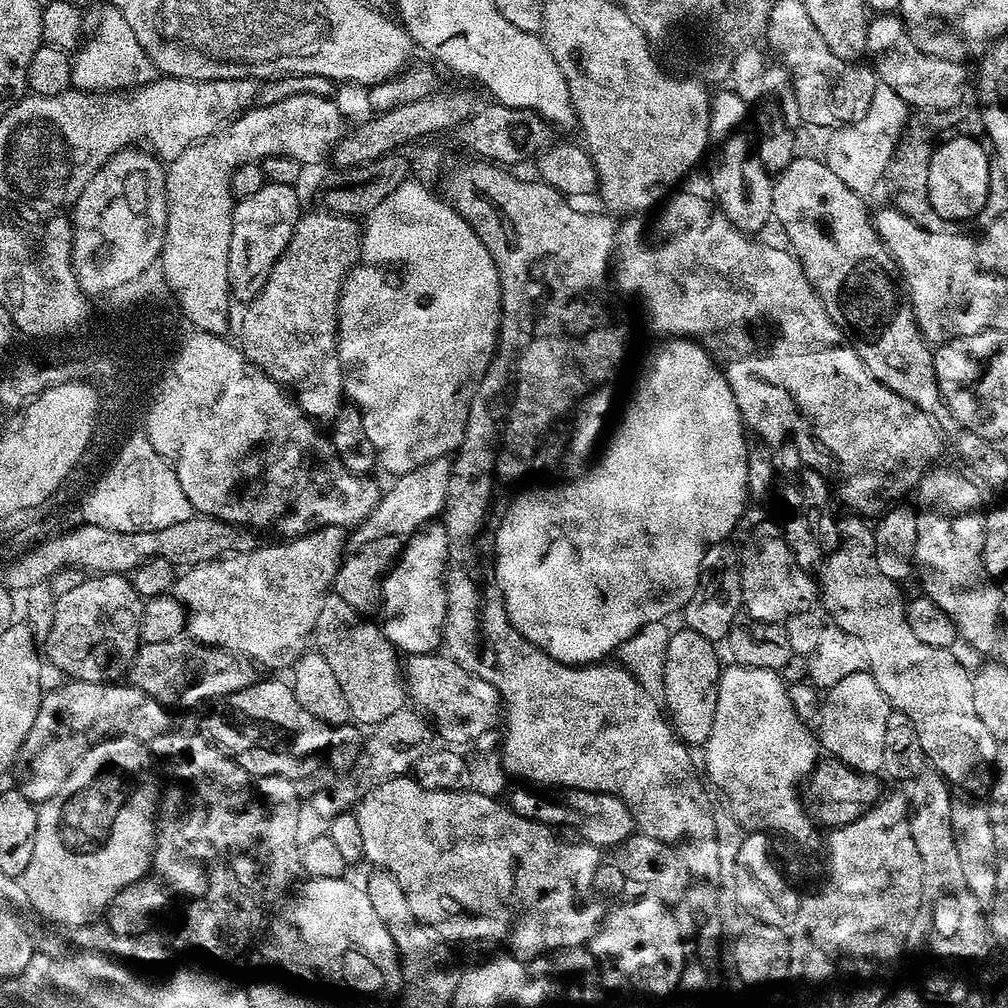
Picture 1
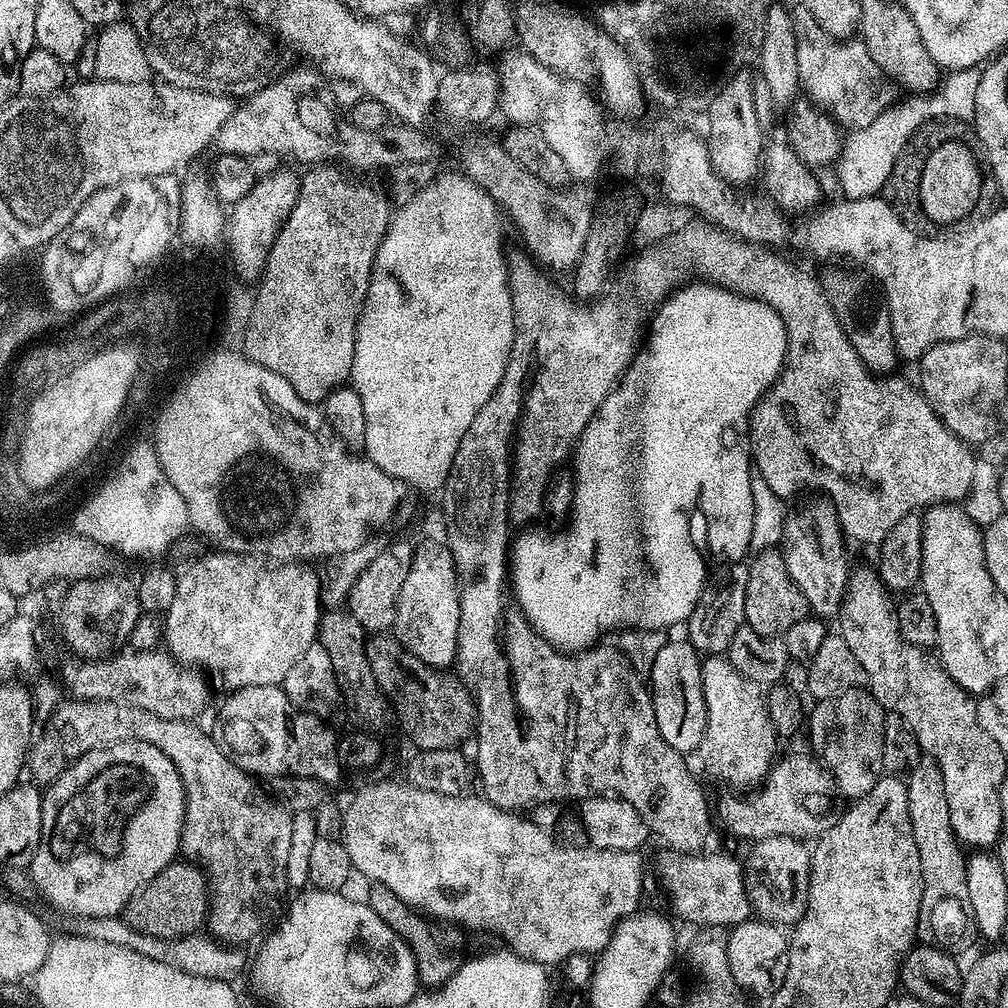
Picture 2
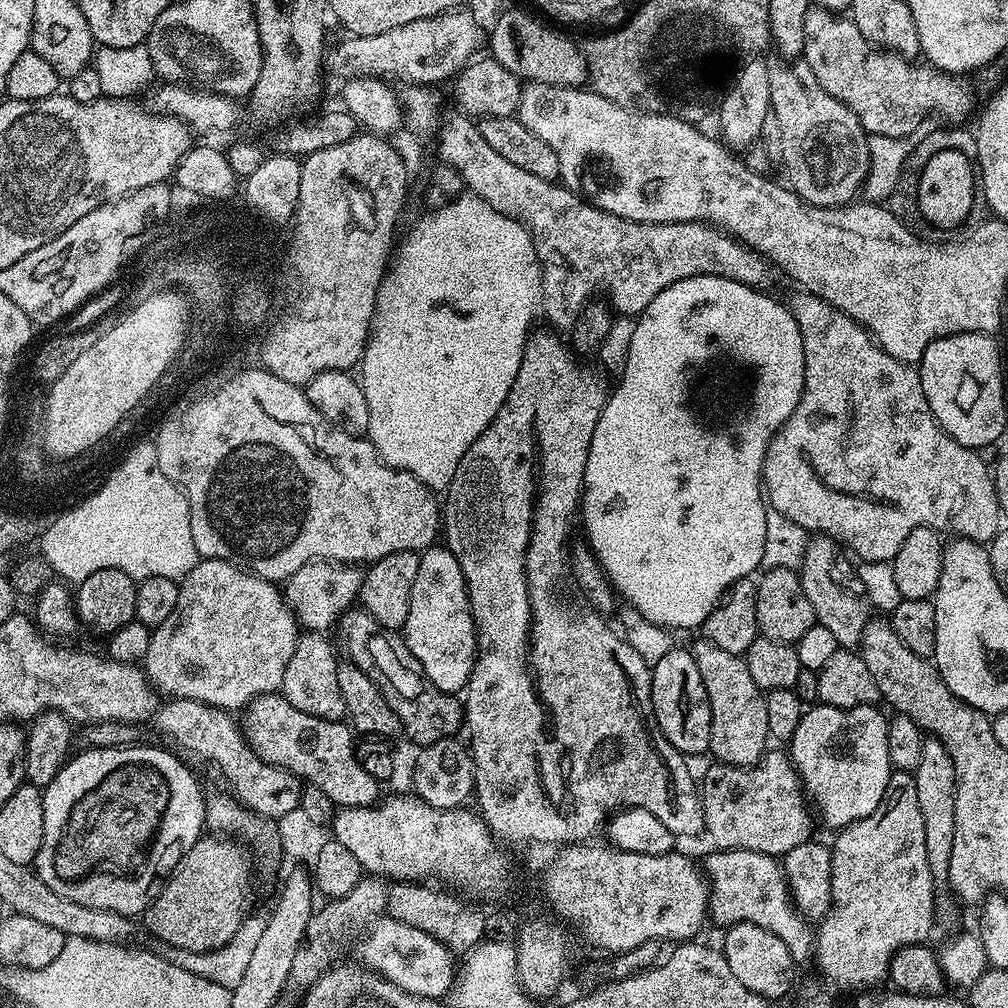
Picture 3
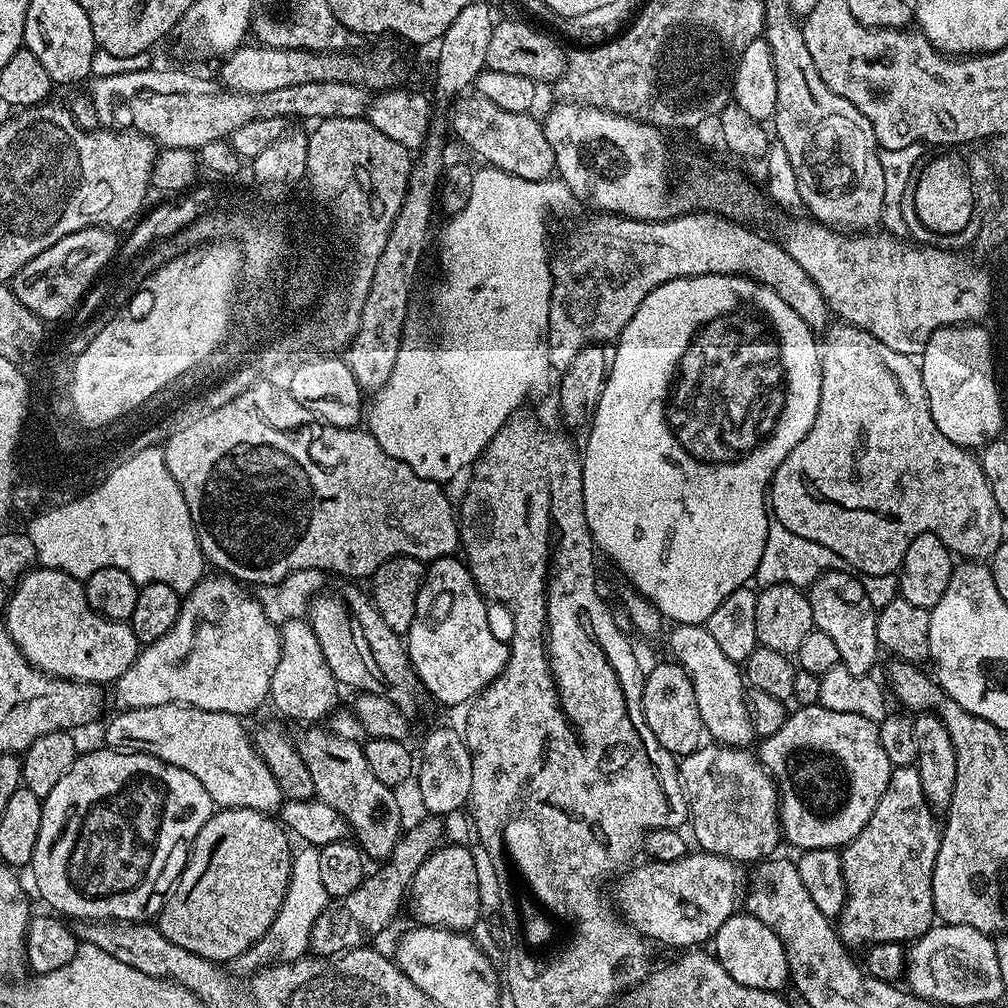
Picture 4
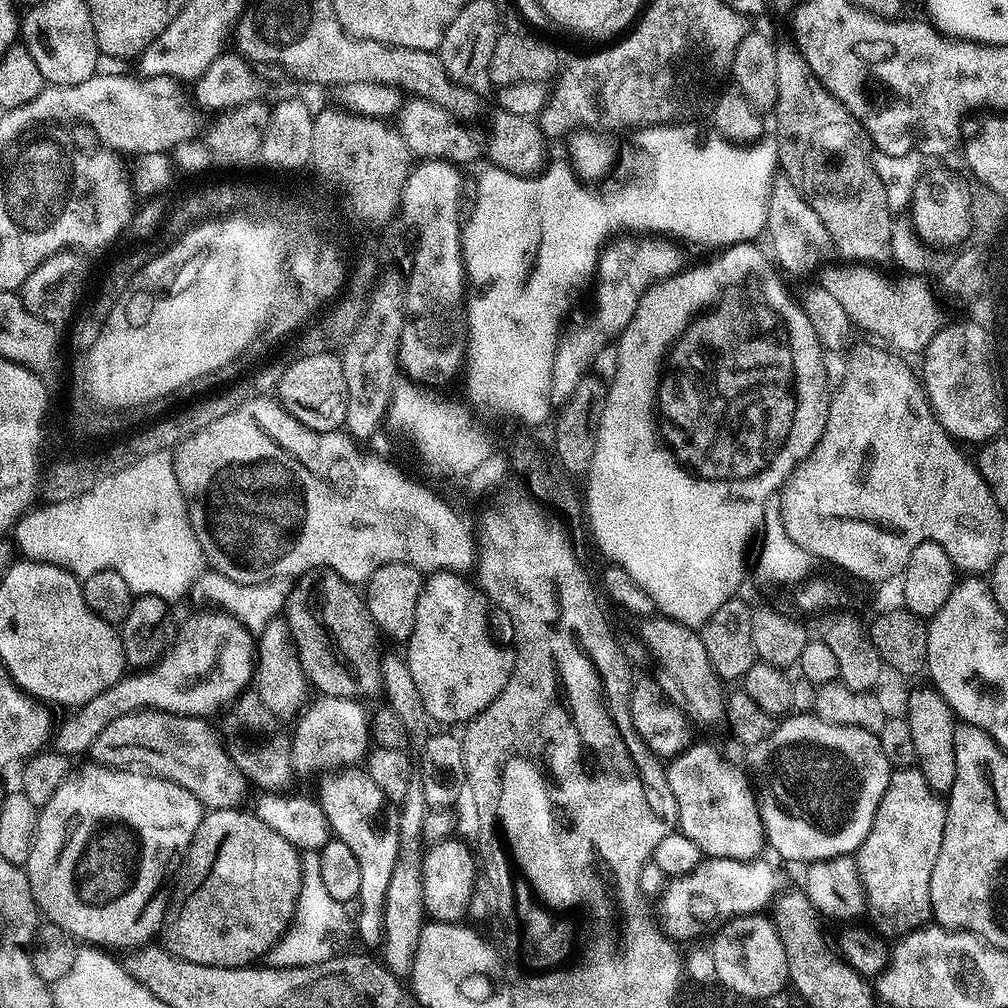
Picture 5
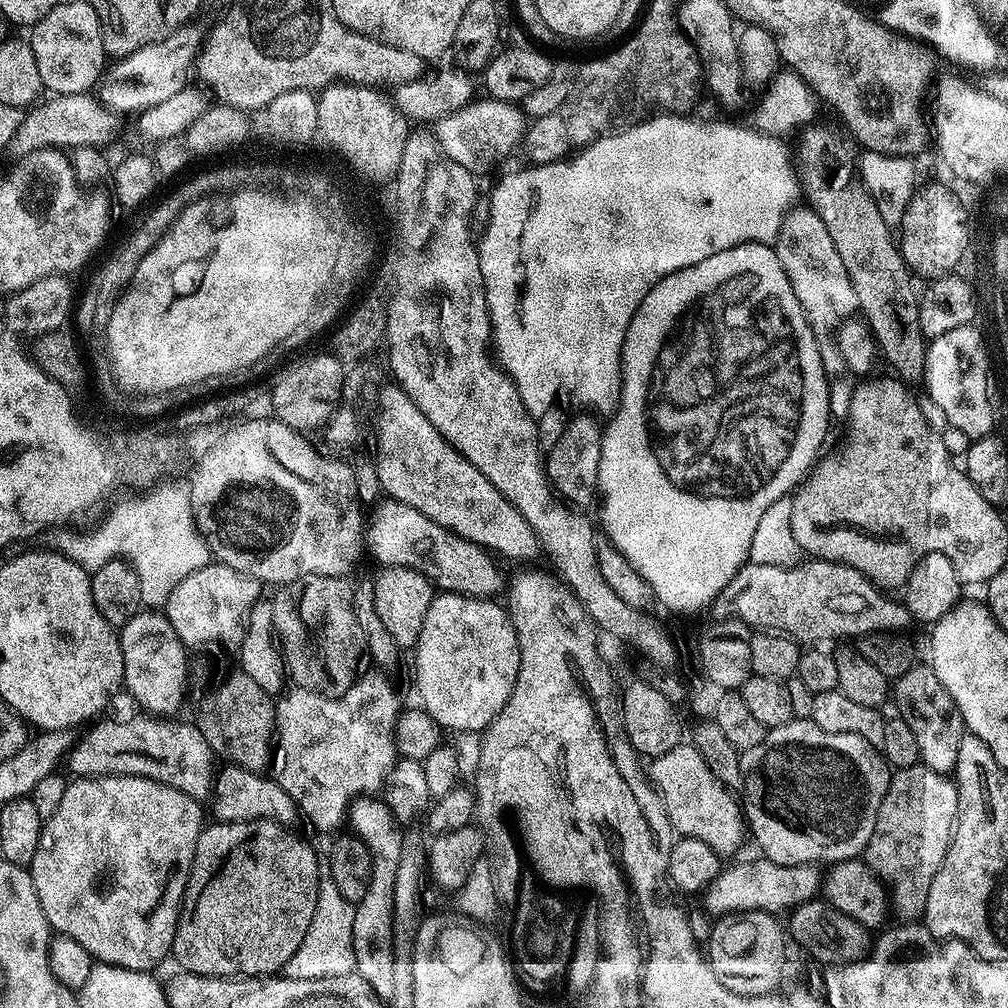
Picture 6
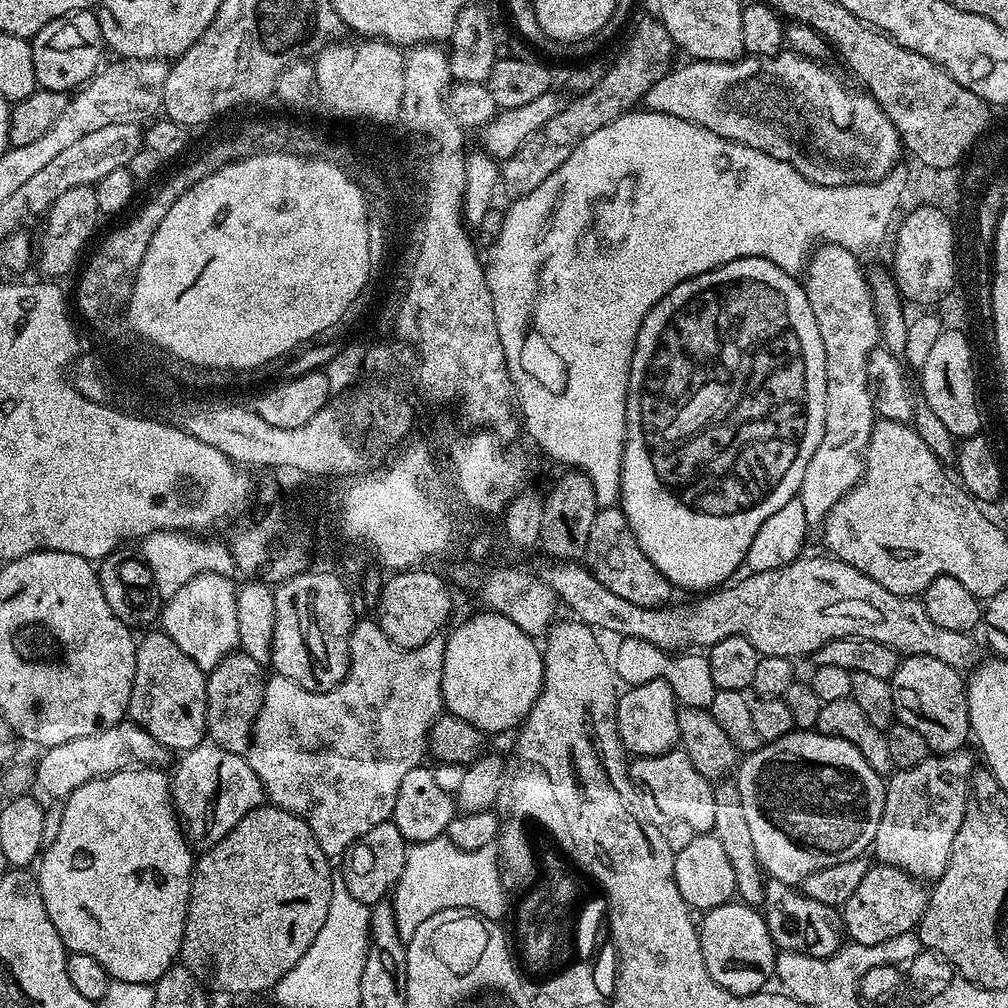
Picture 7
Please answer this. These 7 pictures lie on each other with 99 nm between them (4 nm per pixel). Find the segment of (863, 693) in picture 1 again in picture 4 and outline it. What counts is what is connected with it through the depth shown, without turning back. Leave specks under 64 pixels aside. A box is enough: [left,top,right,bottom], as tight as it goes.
[758,704,892,850]

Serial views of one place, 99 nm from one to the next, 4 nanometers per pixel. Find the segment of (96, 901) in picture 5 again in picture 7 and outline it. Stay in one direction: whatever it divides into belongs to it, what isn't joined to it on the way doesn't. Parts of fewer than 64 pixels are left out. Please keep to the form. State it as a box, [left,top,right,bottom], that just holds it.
[38,766,194,985]

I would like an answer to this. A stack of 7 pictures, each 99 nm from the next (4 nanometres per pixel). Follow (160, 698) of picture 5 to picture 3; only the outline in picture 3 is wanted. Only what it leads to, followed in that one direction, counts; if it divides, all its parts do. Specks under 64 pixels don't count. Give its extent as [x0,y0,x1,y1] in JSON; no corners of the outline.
[142,559,298,710]

